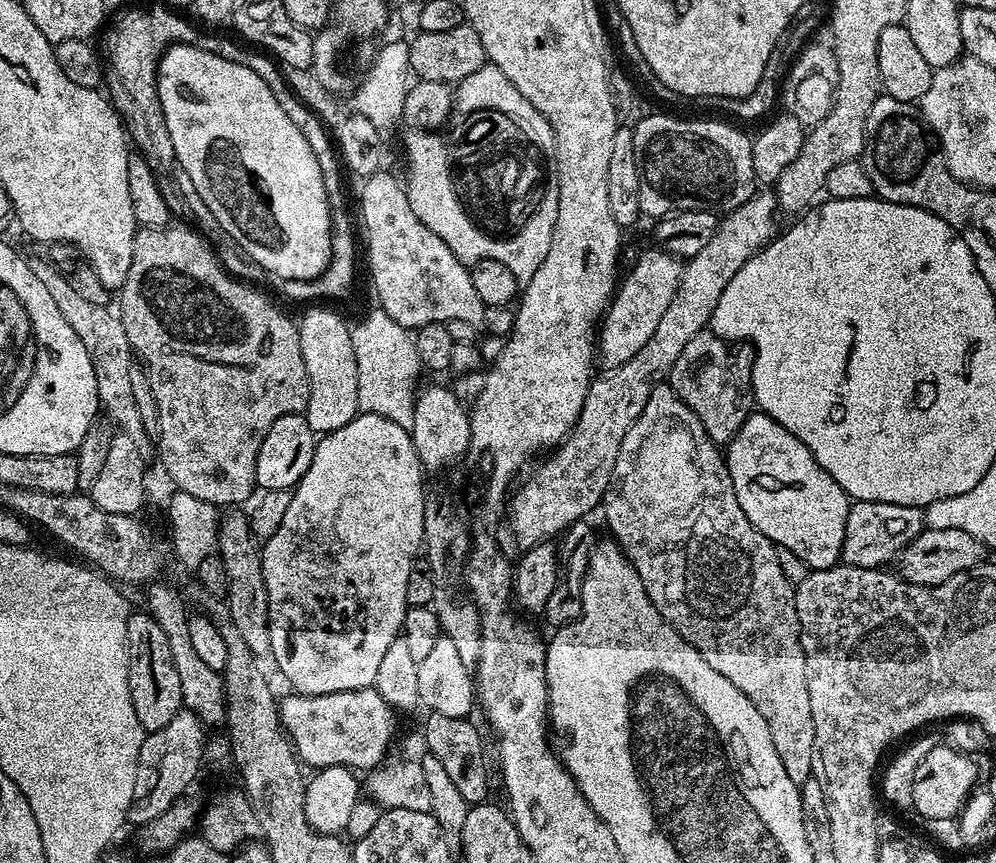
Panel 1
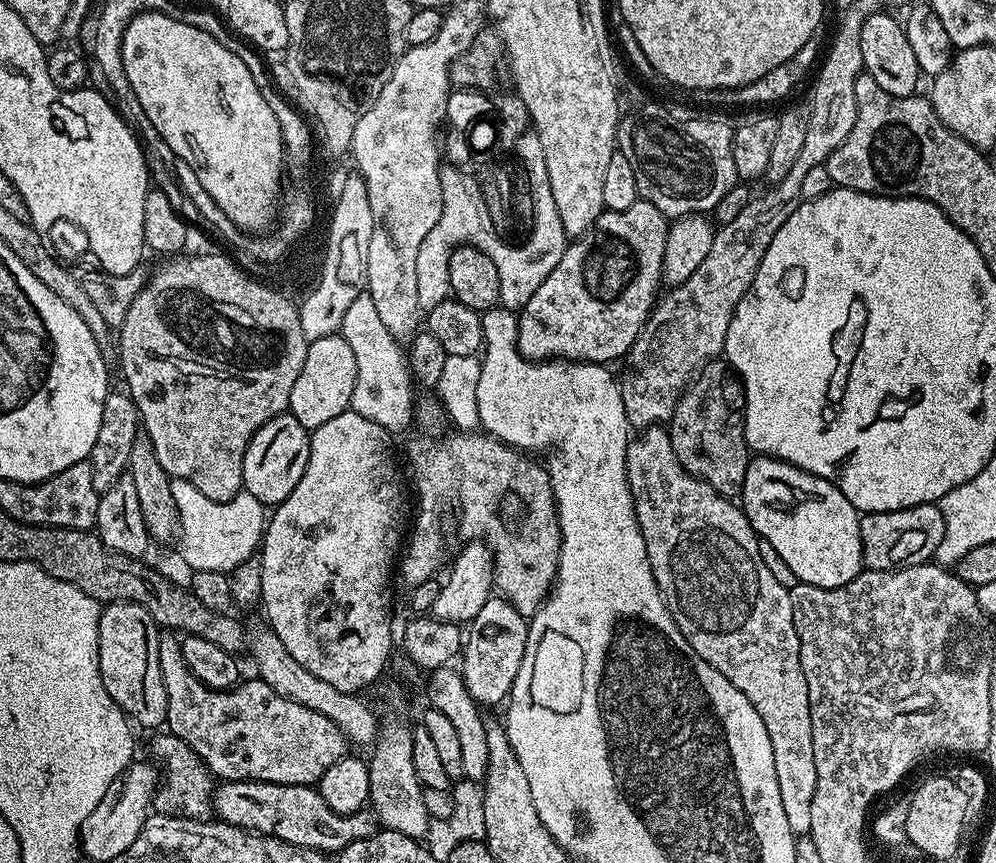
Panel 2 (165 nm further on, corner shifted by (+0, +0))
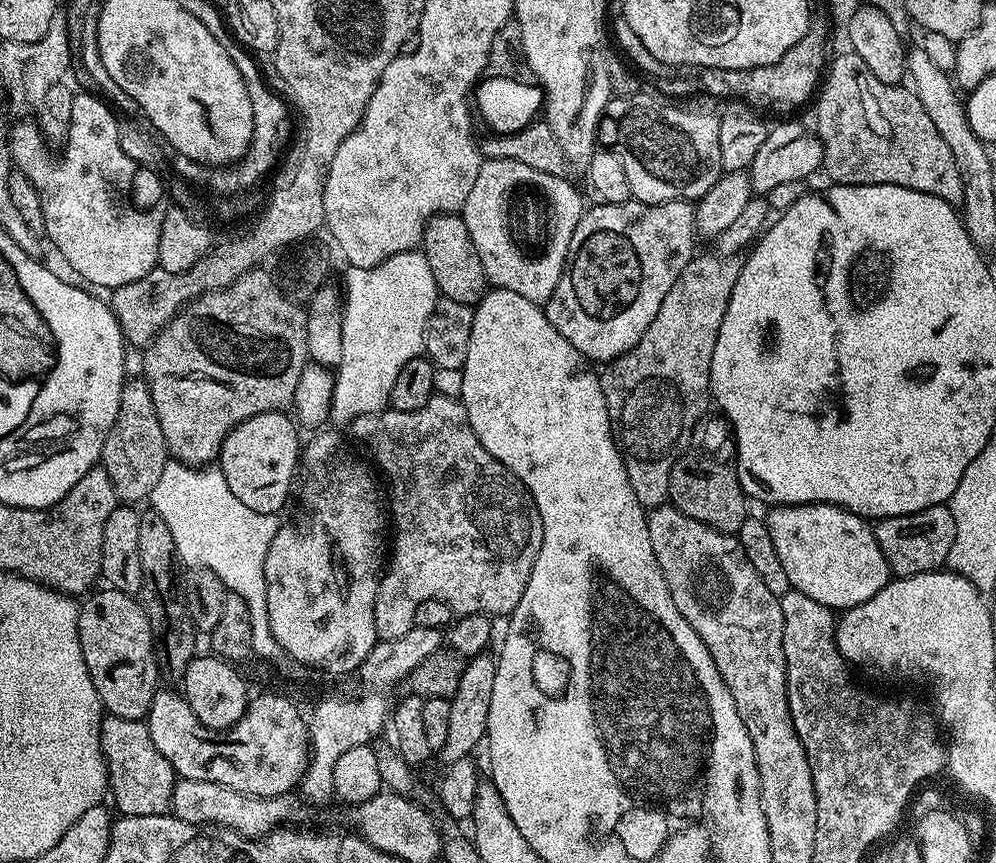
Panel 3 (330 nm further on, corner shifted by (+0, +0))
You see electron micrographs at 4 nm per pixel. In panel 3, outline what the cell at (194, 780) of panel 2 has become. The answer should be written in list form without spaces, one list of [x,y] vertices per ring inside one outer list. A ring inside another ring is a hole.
[[[105,715],[100,745],[108,764],[110,796],[116,799],[115,811],[120,816],[163,816],[171,809],[172,791],[178,779],[176,769],[154,746],[144,720]]]

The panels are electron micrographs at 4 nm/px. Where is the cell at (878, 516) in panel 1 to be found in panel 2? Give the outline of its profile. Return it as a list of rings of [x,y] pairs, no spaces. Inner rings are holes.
[[[919,504],[893,512],[865,512],[860,517],[862,530],[862,554],[864,563],[873,572],[894,572],[897,568],[909,568],[929,563],[935,557],[944,537],[944,515],[936,504]]]

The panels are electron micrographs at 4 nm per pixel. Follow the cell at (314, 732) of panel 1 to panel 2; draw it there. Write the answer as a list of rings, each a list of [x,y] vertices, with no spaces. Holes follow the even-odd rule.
[[[161,635],[158,666],[162,666],[166,686],[167,731],[181,736],[190,750],[204,760],[213,777],[221,781],[261,780],[312,786],[327,768],[346,755],[342,730],[330,718],[274,694],[262,679],[245,679],[227,690],[208,688],[186,666],[175,635]]]

